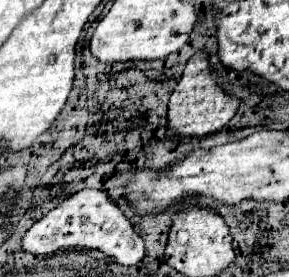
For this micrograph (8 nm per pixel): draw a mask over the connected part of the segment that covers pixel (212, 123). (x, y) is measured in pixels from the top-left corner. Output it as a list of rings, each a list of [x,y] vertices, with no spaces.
[[[202,48],[188,60],[182,78],[170,96],[168,128],[174,134],[182,134],[182,136],[206,136],[222,130],[228,124],[228,120],[236,114],[238,106],[240,106],[240,98],[236,94],[224,92],[224,88],[220,88],[218,82],[214,80],[210,70],[208,50]]]

